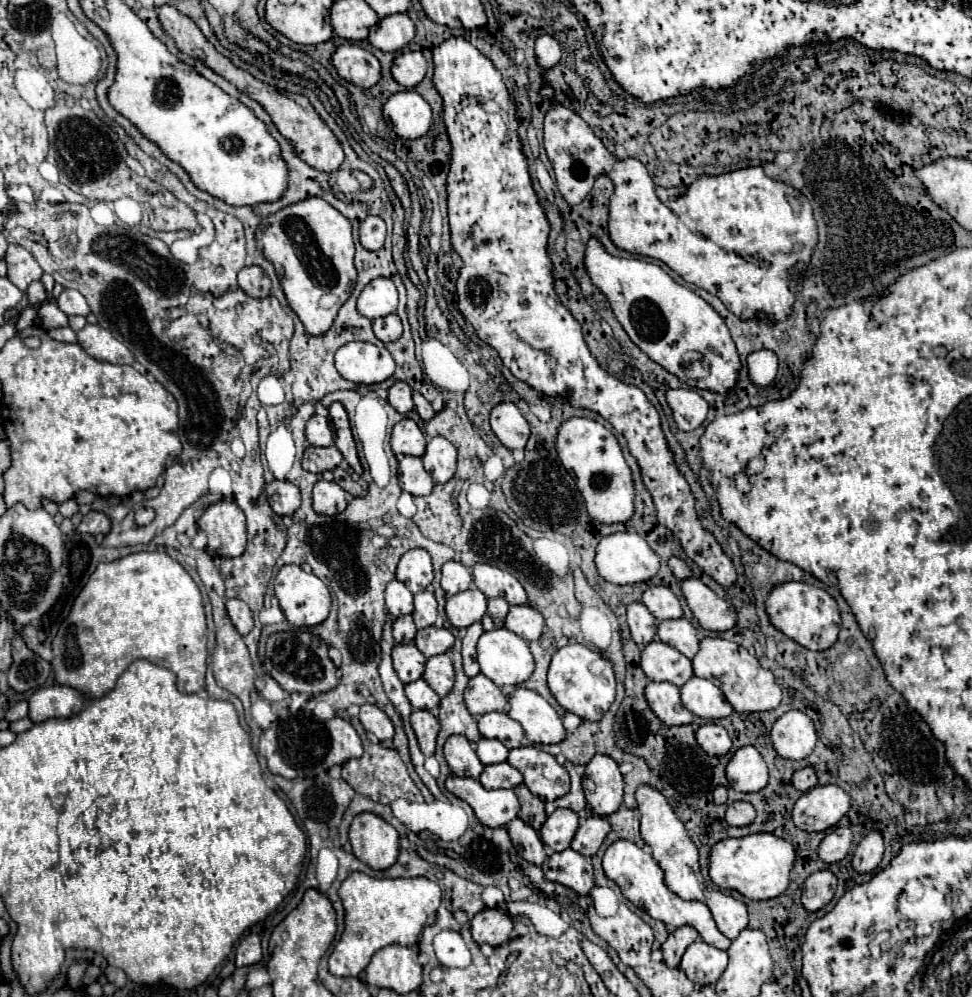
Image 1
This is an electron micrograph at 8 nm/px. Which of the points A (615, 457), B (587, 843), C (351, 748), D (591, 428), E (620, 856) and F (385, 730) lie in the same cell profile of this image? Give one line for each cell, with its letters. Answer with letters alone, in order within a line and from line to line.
A D
B
C
E
F

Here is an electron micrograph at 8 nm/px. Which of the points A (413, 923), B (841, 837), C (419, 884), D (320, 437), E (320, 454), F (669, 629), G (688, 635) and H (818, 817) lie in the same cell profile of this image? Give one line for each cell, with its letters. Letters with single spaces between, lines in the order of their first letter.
A C
B
D
E
F G
H

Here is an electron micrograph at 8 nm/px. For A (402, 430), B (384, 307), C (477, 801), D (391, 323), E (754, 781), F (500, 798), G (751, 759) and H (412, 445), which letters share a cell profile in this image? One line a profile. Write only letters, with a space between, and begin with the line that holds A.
A H
B
C F
D
E G

